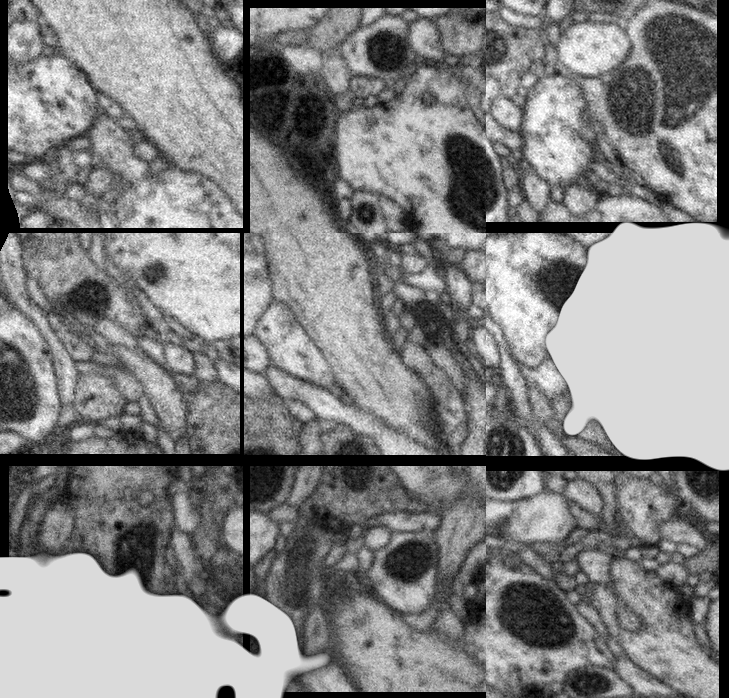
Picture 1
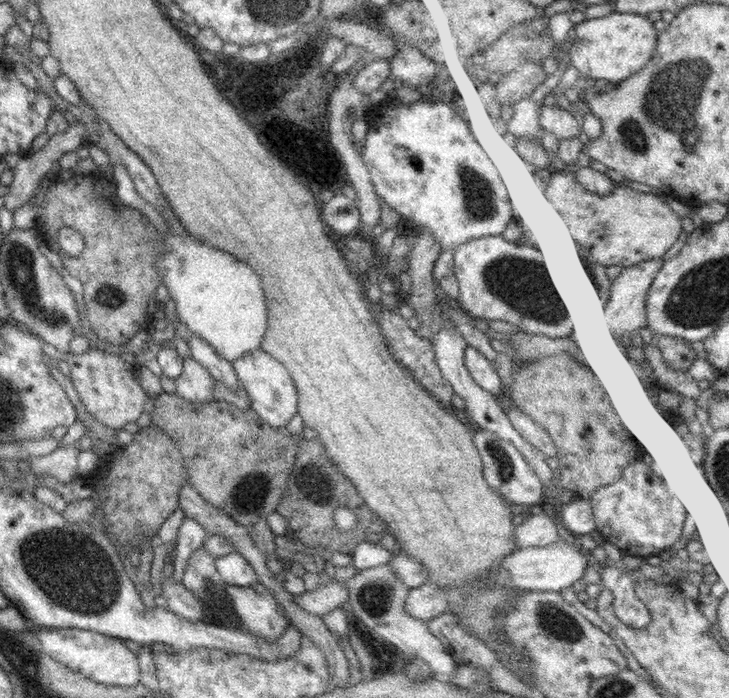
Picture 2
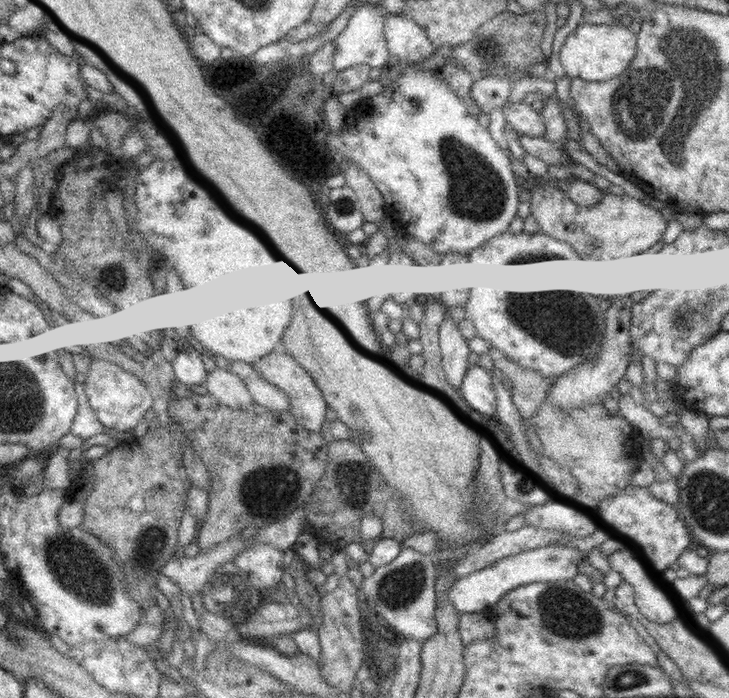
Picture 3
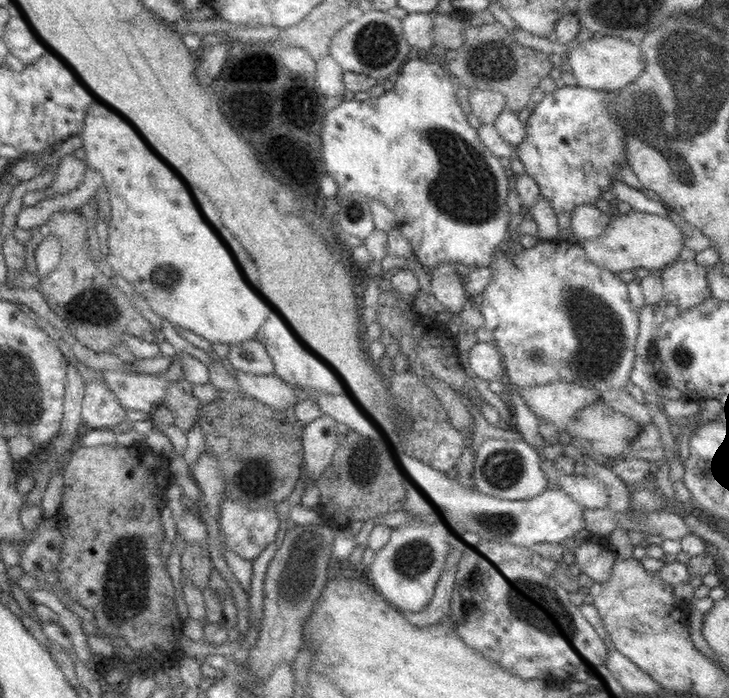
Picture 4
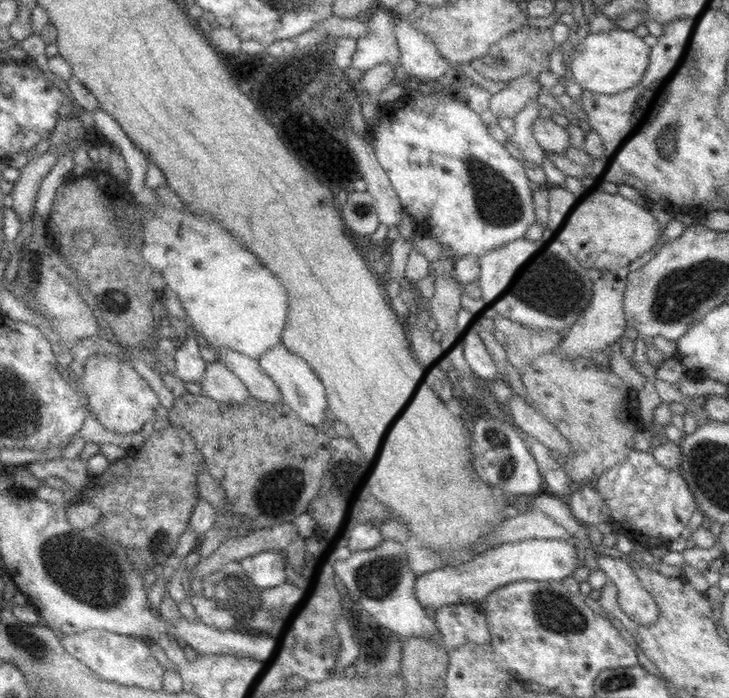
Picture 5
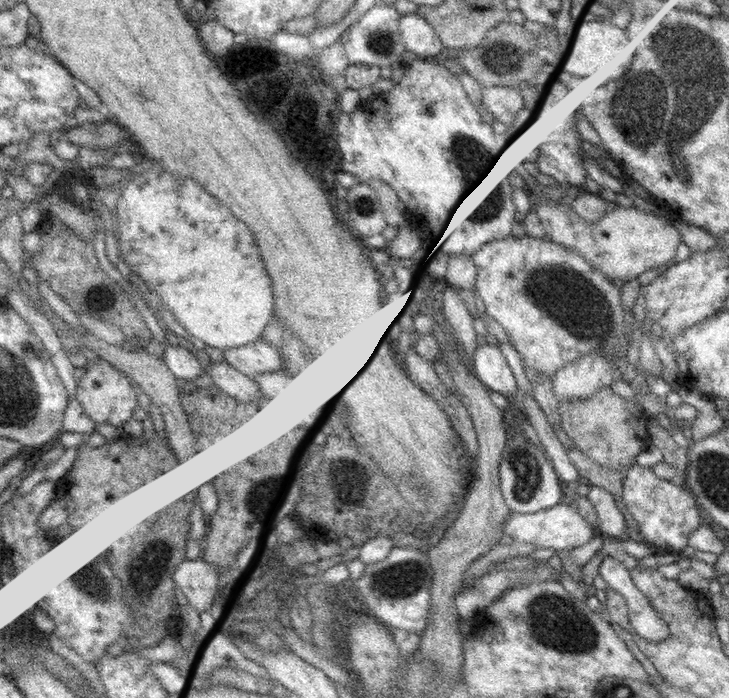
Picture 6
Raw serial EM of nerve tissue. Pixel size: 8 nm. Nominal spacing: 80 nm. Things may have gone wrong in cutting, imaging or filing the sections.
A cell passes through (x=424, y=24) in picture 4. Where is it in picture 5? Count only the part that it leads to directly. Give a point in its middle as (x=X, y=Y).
(x=419, y=57)

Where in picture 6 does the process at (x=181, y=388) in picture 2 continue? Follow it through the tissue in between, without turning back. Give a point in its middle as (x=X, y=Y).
(x=228, y=380)

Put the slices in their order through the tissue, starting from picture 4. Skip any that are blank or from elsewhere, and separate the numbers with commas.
4, 1, 6, 3, 5, 2

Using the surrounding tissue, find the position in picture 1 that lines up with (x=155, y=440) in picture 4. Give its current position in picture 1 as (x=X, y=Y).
(x=146, y=433)

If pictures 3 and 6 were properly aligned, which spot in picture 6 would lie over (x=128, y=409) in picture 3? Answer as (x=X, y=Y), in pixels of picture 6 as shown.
(x=122, y=403)

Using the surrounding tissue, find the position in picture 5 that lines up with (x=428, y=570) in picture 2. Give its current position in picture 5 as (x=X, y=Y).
(x=429, y=560)

